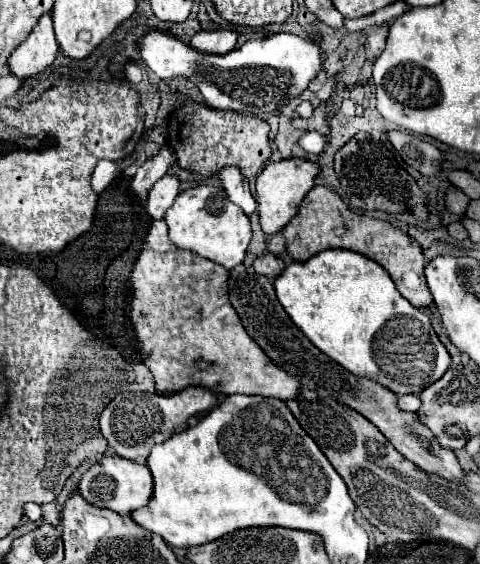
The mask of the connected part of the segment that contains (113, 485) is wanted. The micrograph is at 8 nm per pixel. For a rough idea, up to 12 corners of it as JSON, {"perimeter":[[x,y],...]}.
{"perimeter":[[103,456],[77,486],[121,516],[153,496],[147,466]]}

